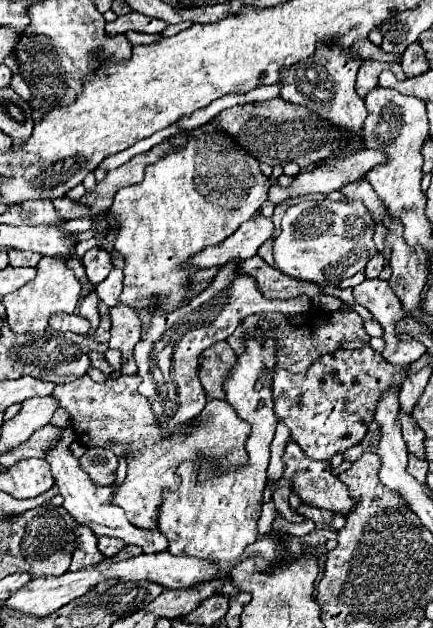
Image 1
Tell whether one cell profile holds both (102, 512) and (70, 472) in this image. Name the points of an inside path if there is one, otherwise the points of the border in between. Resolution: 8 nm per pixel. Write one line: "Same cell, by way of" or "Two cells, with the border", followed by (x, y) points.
Same cell, by way of (101, 512)

